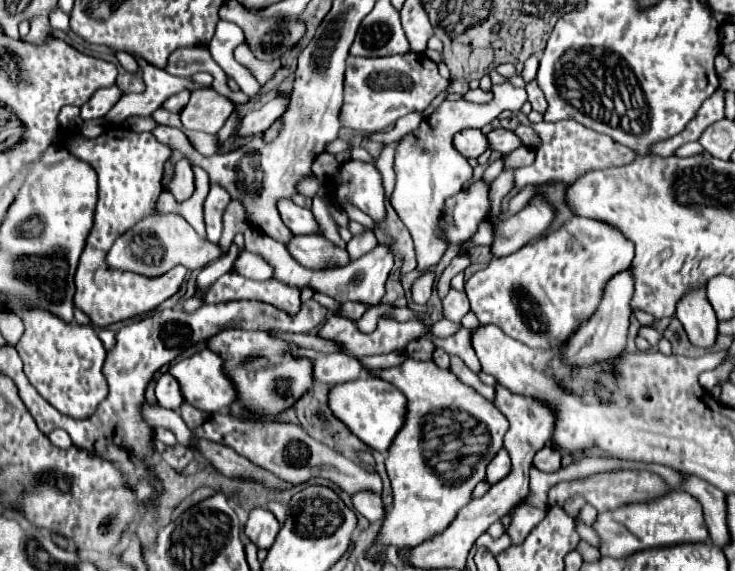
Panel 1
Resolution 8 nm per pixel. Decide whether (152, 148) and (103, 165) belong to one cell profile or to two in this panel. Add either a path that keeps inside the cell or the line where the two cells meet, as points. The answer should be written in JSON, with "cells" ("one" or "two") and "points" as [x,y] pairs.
{"cells":"one","points":[[137,165],[128,157],[104,164]]}

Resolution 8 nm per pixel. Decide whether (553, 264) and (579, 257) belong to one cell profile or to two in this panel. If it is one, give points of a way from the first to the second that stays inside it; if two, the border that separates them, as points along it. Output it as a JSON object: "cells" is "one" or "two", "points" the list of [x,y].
{"cells":"one","points":[[572,261]]}

